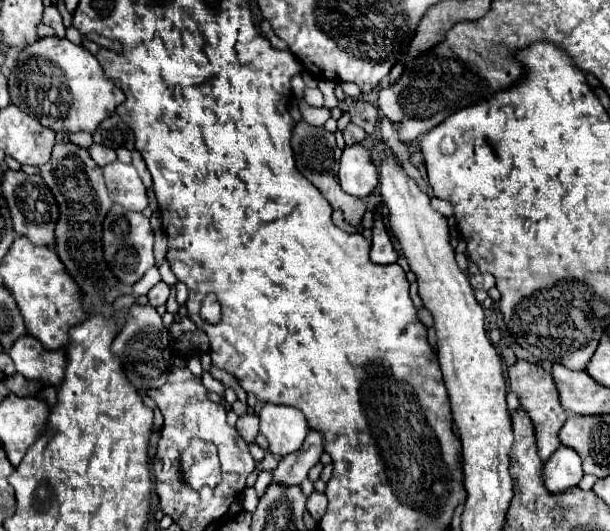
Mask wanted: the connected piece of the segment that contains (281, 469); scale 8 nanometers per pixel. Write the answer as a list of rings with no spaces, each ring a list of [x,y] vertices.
[[[309,430],[301,450],[281,458],[279,466],[273,470],[271,482],[283,486],[299,486],[307,478],[309,468],[319,462],[321,452],[323,452],[323,436],[319,432]]]

